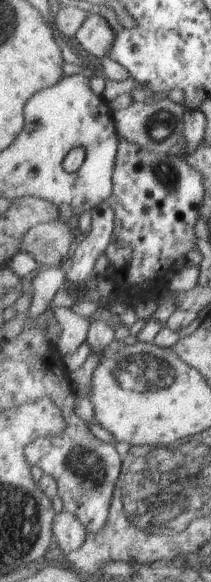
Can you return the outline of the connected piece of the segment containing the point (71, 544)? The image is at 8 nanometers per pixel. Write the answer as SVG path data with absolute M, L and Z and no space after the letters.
M63 510L55 516L53 534L64 556L85 544L87 532L86 525L70 510Z

